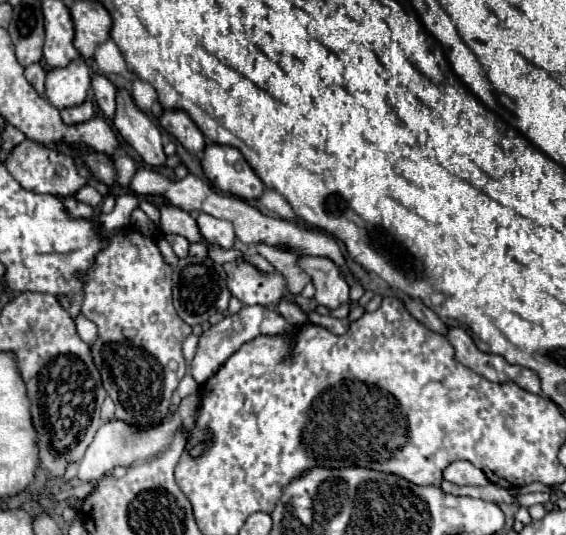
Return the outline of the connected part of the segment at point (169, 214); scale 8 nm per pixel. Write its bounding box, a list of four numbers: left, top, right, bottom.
[160,205,204,243]

